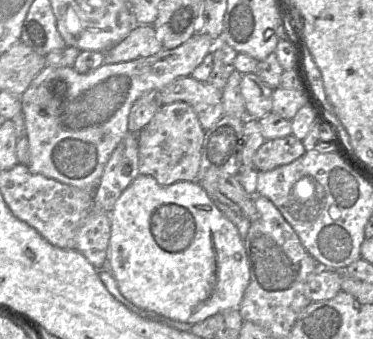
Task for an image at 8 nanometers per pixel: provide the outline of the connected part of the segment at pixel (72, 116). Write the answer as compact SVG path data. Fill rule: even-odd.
M195 33L191 38L189 38L186 42L181 44L180 46L173 48L173 49L162 49L158 53L148 56L148 57L141 57L135 60L131 60L128 62L121 62L121 63L103 63L100 67L96 68L95 70L81 74L78 73L73 66L71 67L54 67L54 66L45 66L37 76L32 80L29 87L25 90L25 92L21 95L21 103L22 103L22 116L25 123L26 133L28 136L29 141L29 152L30 152L30 159L27 164L27 168L33 174L40 174L47 178L54 179L59 181L63 184L67 184L73 187L76 187L81 190L85 191L95 191L96 187L99 184L100 178L104 171L104 168L117 147L117 145L121 142L121 140L126 136L129 132L128 130L128 119L130 110L136 100L138 100L142 95L150 90L161 90L175 79L179 77L186 77L191 76L193 70L201 64L204 57L209 53L213 53L213 48L216 46L216 41L212 39L207 34L198 34ZM56 81L63 81L67 84L66 92L64 95L60 95L60 91L57 86L55 86L54 82Z

